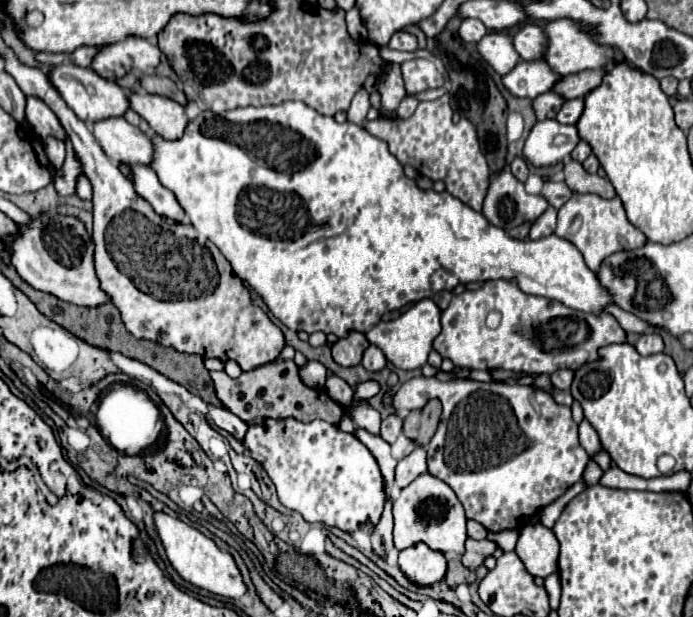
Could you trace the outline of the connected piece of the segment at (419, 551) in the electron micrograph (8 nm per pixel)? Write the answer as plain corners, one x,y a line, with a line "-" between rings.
415,544
399,552
399,566
409,582
419,588
441,582
447,572
447,560
441,552
433,552
427,544

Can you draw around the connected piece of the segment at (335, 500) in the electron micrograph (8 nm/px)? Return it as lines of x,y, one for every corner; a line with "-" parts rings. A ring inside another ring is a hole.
265,418
261,424
249,424
243,444
253,456
263,458
261,466
275,484
281,504
299,512
307,522
321,522
329,528
339,528
349,534
365,524
371,524
373,528
379,524
387,500
385,480
375,456
353,434
343,432
339,426
325,420
299,422
297,418

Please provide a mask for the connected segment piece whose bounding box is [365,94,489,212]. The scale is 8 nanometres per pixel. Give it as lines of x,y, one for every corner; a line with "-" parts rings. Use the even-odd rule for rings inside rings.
449,94
433,102
419,102
415,114
407,120
403,118
377,118
367,122
367,132
375,138
387,142
389,152
403,164
413,166
419,174
447,184
447,192
459,198
463,204
481,212
483,198
489,186
489,166
481,154
477,132
471,120
461,118
457,124
451,120

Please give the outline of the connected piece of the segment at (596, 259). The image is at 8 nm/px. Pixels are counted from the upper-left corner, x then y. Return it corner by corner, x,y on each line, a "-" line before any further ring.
573,194
567,204
561,206
557,216
557,230
555,234
563,240
569,240
581,254
589,270
597,270
601,260
605,260
609,254
625,250
625,248
639,248
647,242
645,234
633,226
623,210
623,204
619,198
605,200
597,194

